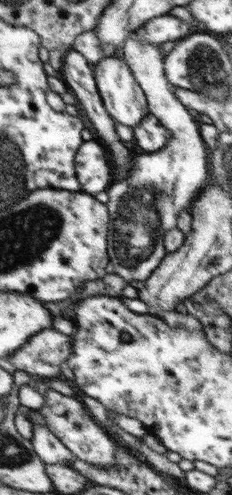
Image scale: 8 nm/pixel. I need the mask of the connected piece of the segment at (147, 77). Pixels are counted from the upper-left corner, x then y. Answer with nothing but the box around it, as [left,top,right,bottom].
[105,30,210,284]

